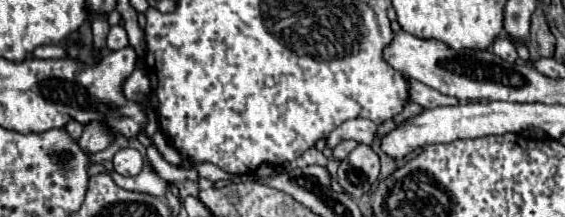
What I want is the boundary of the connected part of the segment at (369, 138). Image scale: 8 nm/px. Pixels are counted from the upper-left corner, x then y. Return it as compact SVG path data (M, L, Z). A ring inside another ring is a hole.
M351 119L351 121L345 121L343 125L339 125L327 137L327 147L333 149L341 141L347 141L347 139L353 139L353 141L365 143L365 145L373 145L375 135L377 135L377 125L373 121L369 121L369 119Z

